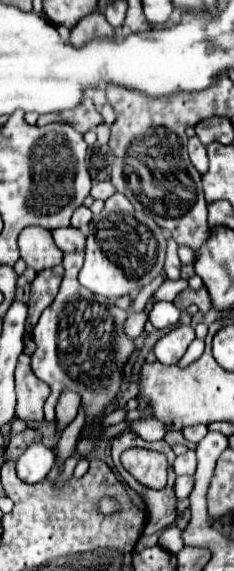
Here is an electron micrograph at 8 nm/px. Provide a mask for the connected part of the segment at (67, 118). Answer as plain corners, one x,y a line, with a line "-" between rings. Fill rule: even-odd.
85,97
83,103
77,109
61,113
59,119
63,123
71,125
79,133
87,133
89,129
93,129
93,127
97,127
101,123
101,115
97,113
97,109
95,109
95,105
93,105
93,101
89,97

